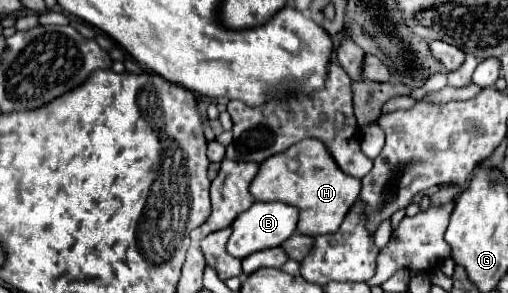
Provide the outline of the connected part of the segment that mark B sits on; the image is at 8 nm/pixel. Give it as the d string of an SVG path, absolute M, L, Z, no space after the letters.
M257 201L255 205L251 205L247 211L243 211L233 221L233 225L231 225L233 233L231 233L229 241L227 241L227 253L237 257L237 259L245 259L255 251L279 247L295 231L297 217L299 217L297 207L291 207L287 203L259 203Z

